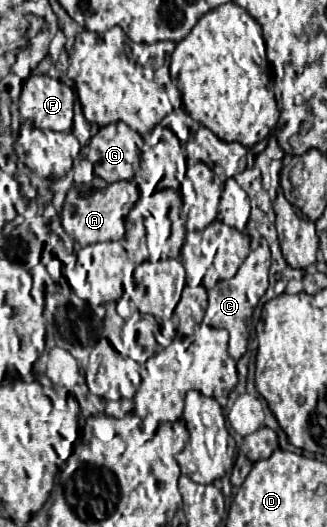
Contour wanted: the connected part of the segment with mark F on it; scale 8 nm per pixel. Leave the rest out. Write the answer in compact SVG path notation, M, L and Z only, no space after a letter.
M30 75L24 81L19 98L19 112L24 120L30 120L34 127L41 130L69 132L73 125L73 108L76 95L73 86L66 86L58 79L46 75Z

